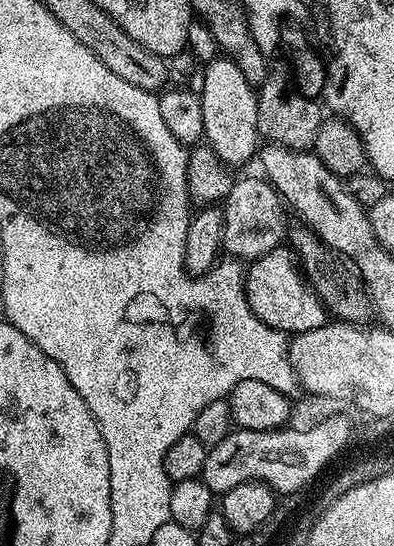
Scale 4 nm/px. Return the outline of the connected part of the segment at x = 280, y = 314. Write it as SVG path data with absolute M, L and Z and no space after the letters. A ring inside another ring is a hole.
M278 247L252 260L246 266L243 286L253 315L278 333L294 335L328 324L327 306L311 288L310 280L305 279L297 268L295 255L290 248Z

